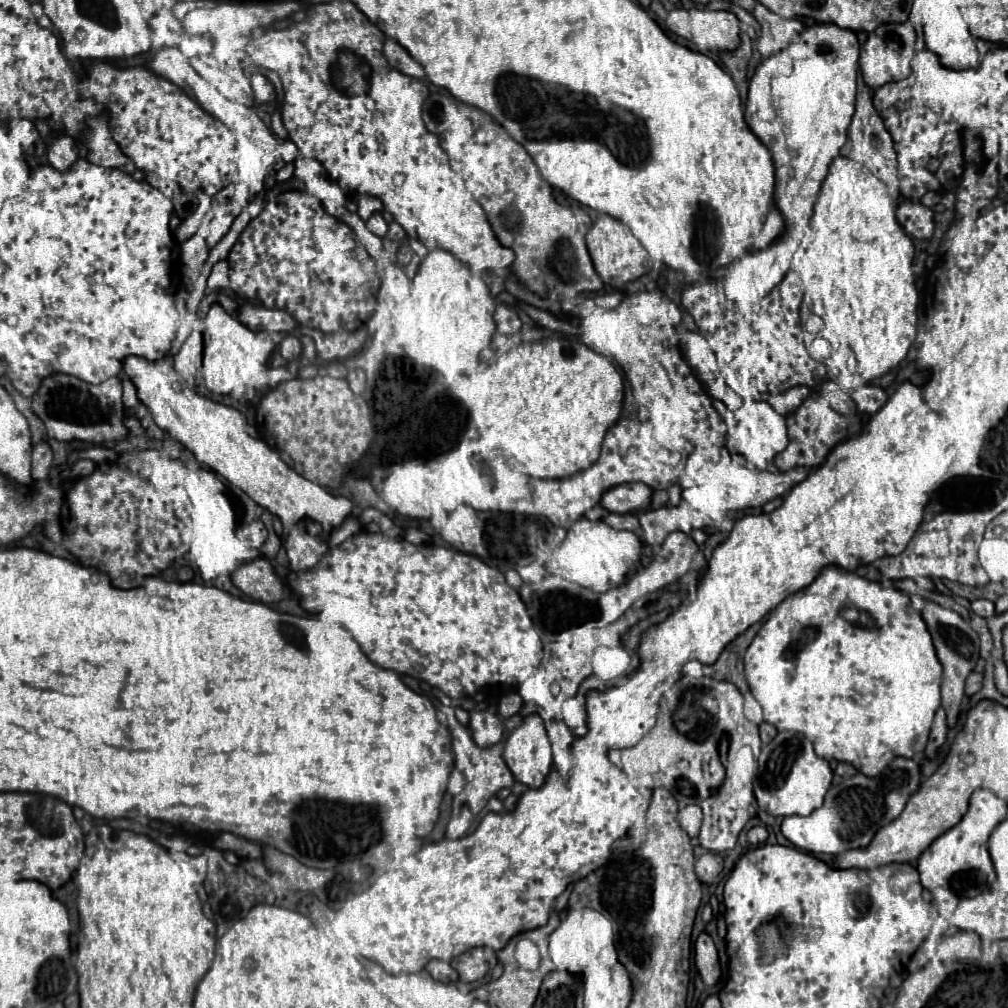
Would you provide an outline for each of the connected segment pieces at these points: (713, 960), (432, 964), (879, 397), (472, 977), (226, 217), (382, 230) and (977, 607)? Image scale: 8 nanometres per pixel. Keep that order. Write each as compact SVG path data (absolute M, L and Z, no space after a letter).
M703 932L695 942L695 966L707 986L715 986L721 978L721 966L717 948L707 932Z
M429 960L425 970L439 982L457 982L457 974L455 970L449 966L449 962L443 960Z
M867 384L867 386L861 386L857 388L853 394L851 394L855 406L859 412L863 414L875 414L889 398L889 394L881 388L881 386L873 386L873 384Z
M483 948L467 950L459 958L455 958L455 970L457 970L461 982L481 980L487 974L487 970L489 970L487 960L483 956Z
M227 210L225 214L219 214L219 216L215 216L215 218L211 220L209 236L207 236L207 244L209 244L209 248L213 248L213 246L215 246L215 244L229 232L229 226L231 226L231 222L235 220L235 216L237 216L237 212Z
M375 212L367 222L367 228L375 234L375 236L379 236L379 238L385 238L385 234L387 234L387 222L383 220L383 216L379 214L379 212Z
M975 600L971 602L971 610L983 618L995 616L995 604L991 600Z

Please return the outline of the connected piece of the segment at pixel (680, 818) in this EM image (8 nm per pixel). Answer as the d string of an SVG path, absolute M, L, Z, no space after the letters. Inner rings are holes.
M687 806L687 808L679 810L679 814L677 814L677 822L681 824L681 828L683 828L691 838L695 838L695 836L699 834L701 818L703 818L703 814L701 814L699 806Z

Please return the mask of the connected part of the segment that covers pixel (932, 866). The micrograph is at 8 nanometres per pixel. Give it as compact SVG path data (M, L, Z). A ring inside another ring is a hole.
M979 788L969 798L969 810L963 820L941 834L921 856L919 856L919 876L923 888L931 892L931 902L935 910L951 912L959 904L961 898L977 896L979 892L987 890L985 878L989 876L987 864L991 864L987 840L993 828L1007 816L1007 802L999 798L995 792Z

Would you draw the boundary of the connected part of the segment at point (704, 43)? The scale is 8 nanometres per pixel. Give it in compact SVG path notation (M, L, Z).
M691 8L691 34L699 50L735 50L739 46L739 20L731 12Z

